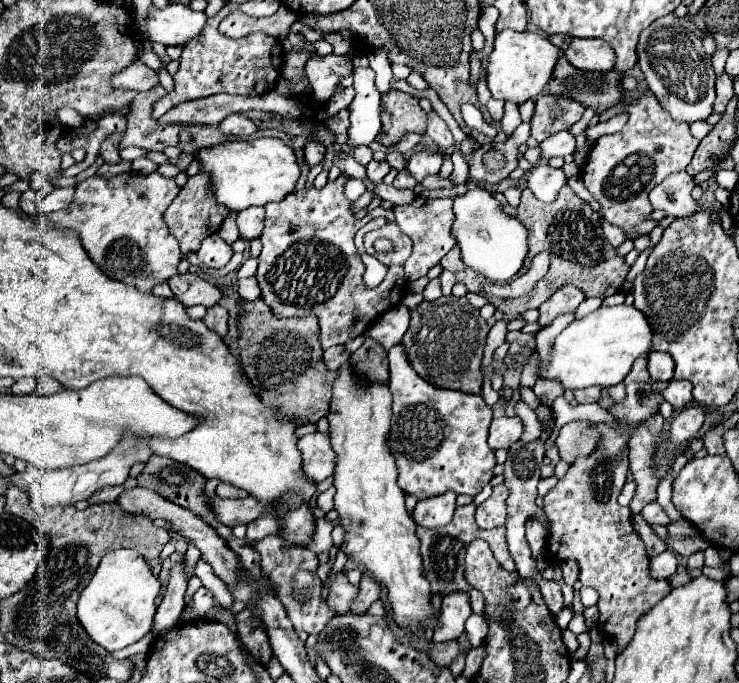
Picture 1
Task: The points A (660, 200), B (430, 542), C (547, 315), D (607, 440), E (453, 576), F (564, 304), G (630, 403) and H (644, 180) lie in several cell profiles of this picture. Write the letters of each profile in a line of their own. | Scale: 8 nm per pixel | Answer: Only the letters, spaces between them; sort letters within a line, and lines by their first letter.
A
B E
C F
D G
H

